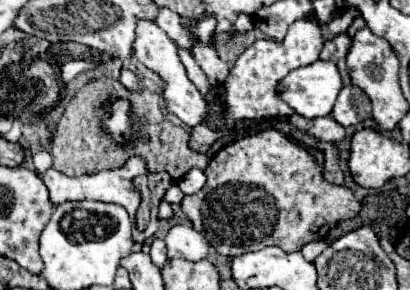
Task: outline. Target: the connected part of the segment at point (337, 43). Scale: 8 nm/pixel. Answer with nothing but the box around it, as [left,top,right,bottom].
[321,33,351,85]

